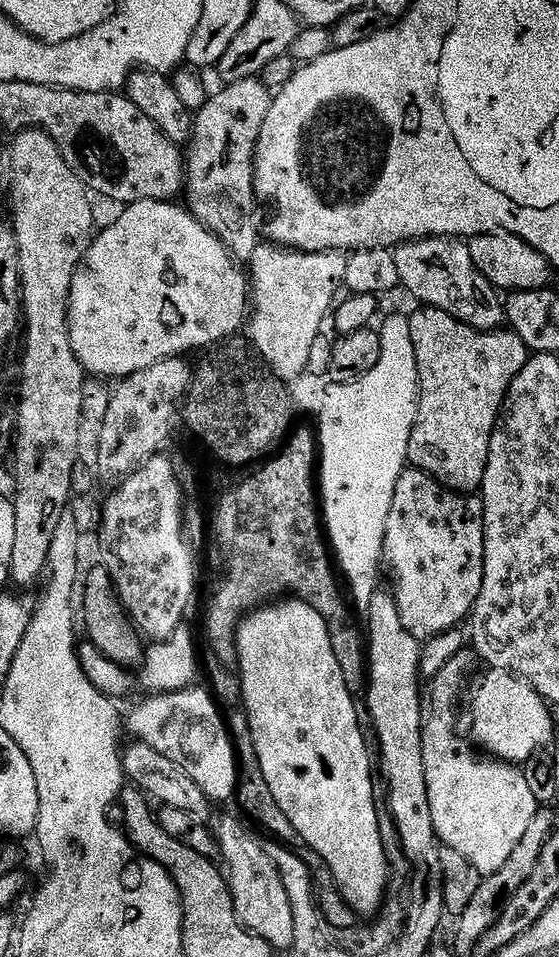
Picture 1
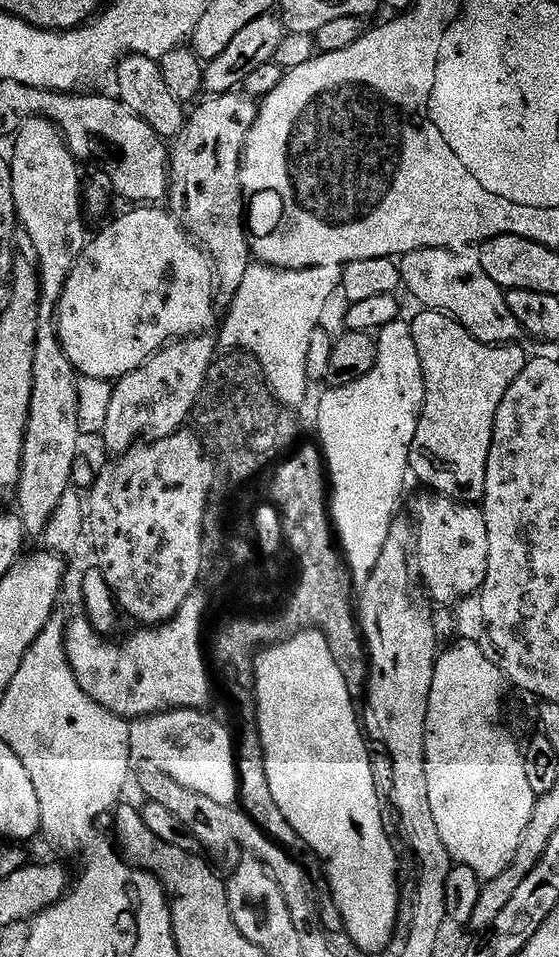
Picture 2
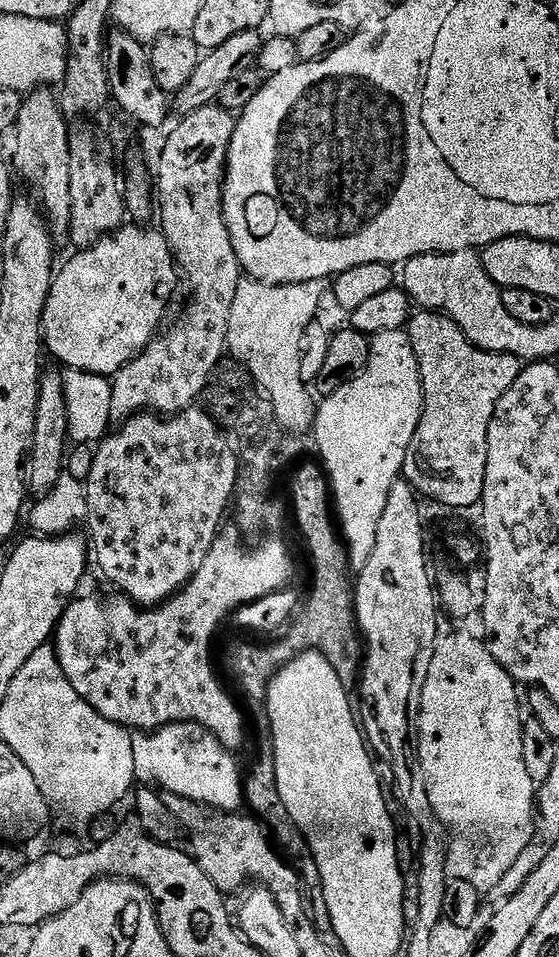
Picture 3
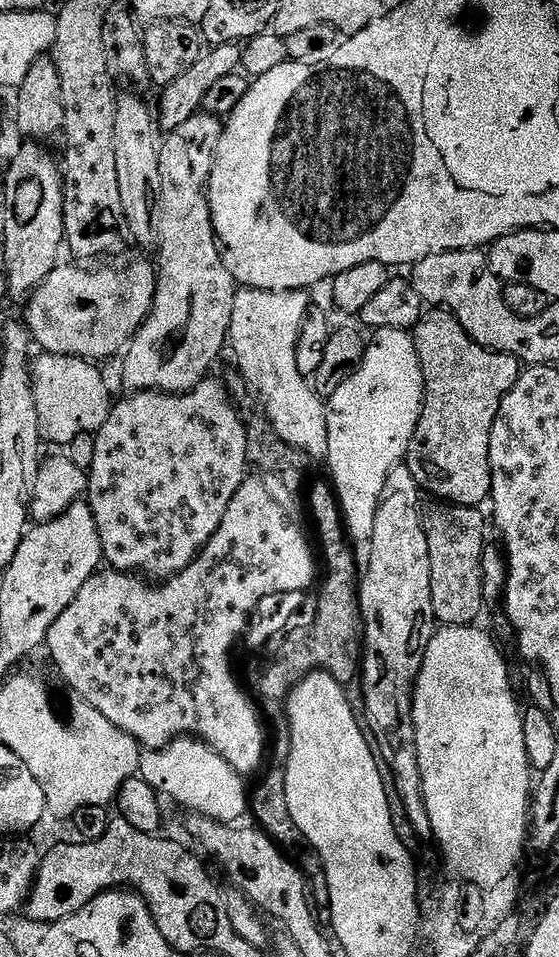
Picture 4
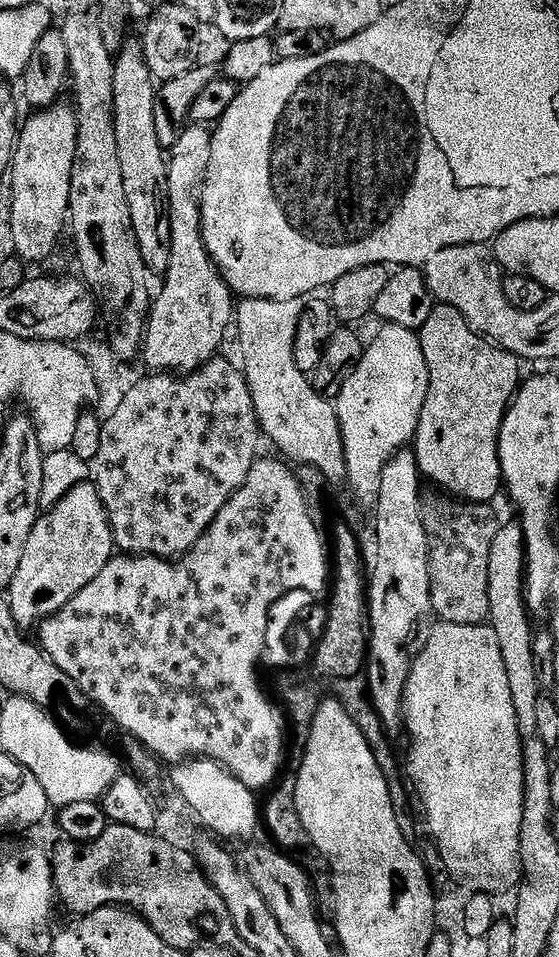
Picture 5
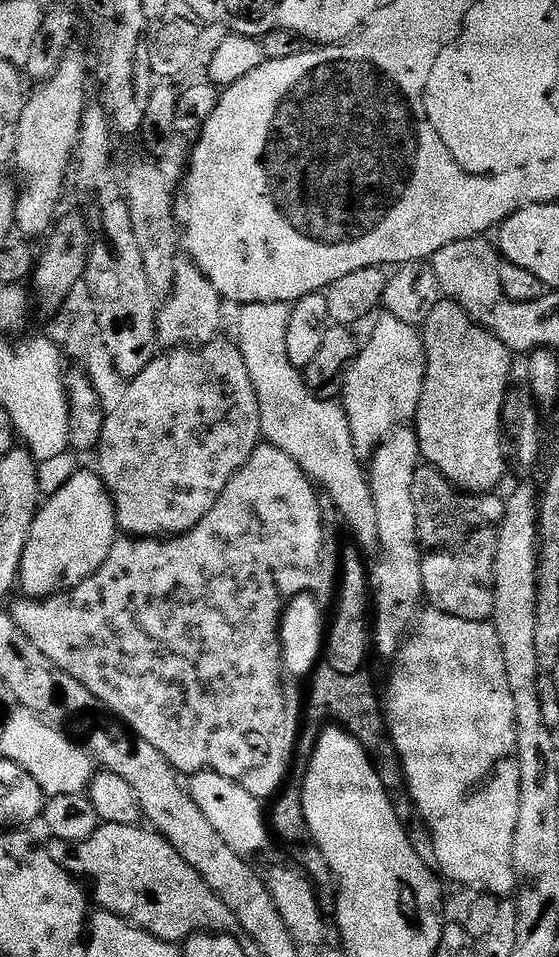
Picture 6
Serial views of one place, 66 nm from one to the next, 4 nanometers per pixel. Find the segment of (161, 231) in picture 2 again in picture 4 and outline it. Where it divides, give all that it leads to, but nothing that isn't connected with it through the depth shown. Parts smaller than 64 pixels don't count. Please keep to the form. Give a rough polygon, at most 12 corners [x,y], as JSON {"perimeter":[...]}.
{"perimeter":[[61,263],[23,305],[35,347],[123,353],[158,268]]}

